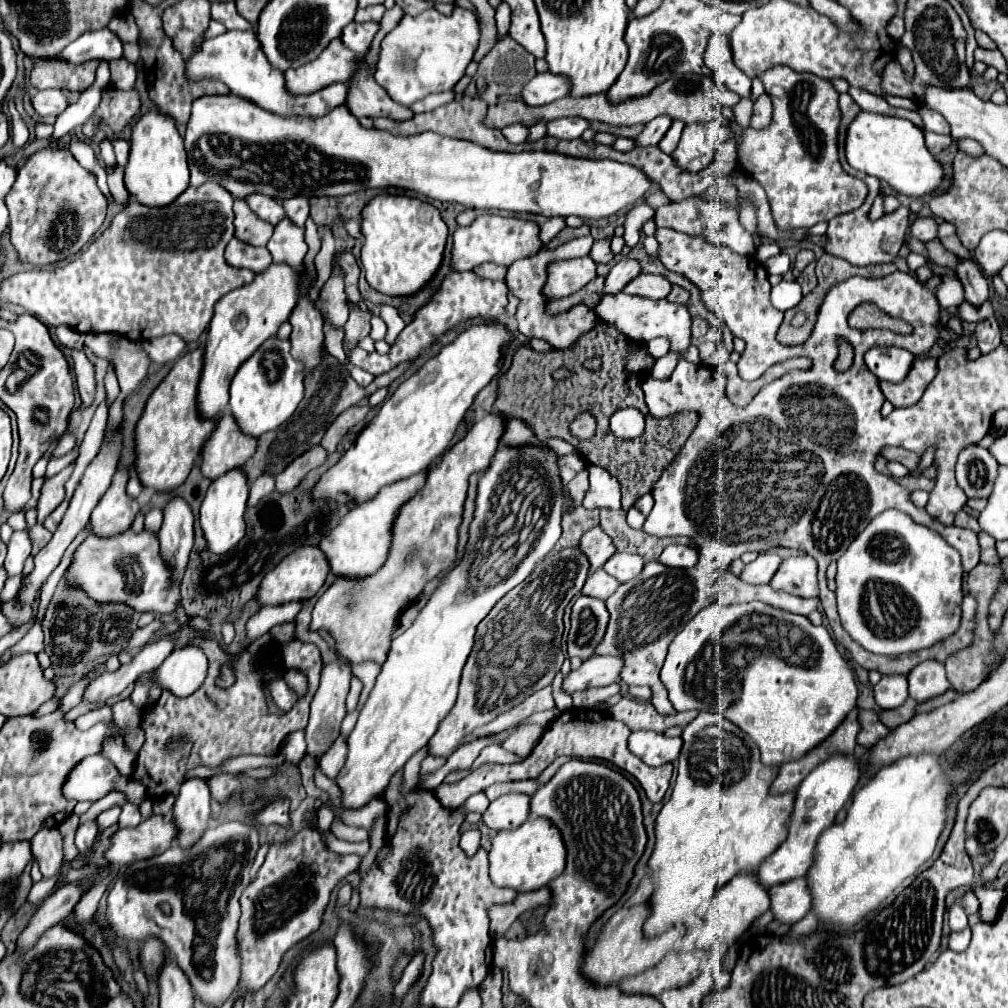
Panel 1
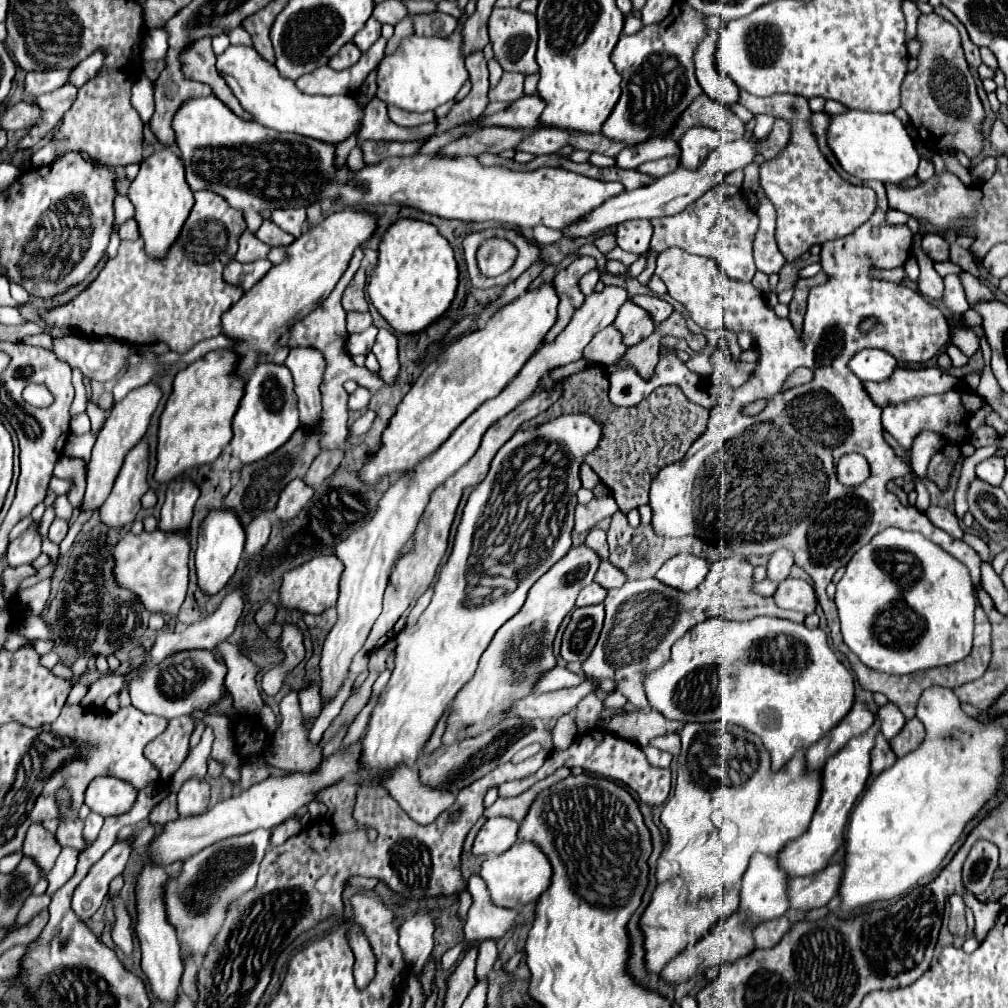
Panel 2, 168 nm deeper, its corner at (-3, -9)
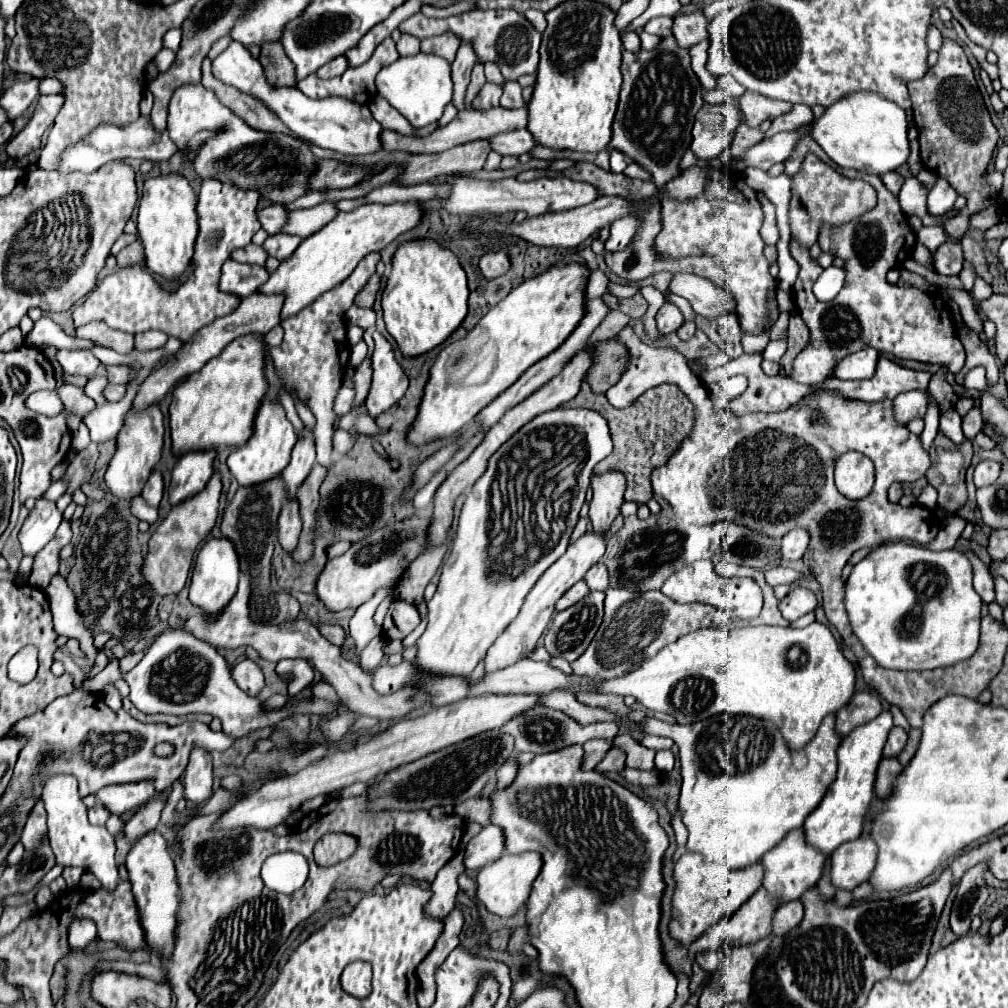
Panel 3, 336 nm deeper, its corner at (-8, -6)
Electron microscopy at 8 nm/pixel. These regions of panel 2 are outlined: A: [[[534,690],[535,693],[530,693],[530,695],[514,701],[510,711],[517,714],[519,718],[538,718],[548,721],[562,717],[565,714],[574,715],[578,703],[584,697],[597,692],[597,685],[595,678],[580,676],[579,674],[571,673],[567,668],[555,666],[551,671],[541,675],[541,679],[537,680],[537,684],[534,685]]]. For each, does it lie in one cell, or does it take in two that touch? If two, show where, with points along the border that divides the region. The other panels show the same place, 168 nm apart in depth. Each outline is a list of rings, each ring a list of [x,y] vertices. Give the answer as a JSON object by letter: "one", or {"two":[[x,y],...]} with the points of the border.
{"A":{"two":[[586,677],[577,685],[535,693]]}}

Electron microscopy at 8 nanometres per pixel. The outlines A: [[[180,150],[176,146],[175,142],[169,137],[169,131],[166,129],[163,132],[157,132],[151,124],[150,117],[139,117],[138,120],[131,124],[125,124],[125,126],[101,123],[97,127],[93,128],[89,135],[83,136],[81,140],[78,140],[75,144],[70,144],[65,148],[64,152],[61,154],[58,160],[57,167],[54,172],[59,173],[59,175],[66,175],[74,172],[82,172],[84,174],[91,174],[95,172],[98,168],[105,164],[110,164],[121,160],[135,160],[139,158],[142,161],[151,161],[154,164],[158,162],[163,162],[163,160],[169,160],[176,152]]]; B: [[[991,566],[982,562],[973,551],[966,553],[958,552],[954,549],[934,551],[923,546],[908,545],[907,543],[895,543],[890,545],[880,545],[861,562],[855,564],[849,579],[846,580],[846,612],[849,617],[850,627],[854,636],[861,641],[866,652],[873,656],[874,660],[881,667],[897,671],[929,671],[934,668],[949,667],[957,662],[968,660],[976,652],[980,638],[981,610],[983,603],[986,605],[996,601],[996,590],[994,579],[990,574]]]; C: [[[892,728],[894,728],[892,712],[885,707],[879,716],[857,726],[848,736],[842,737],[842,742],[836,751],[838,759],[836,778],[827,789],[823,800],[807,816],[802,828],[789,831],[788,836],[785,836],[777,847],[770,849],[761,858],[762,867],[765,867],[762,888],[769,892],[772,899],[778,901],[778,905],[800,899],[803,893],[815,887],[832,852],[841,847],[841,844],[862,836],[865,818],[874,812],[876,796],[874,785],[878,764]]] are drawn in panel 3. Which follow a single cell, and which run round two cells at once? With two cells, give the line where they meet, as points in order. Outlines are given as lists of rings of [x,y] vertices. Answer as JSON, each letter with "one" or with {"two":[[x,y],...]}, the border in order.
{"A":"one","B":{"two":[[966,553],[972,569],[972,587],[984,602]]},"C":{"two":[[802,828],[802,834],[805,839],[827,859]]}}

